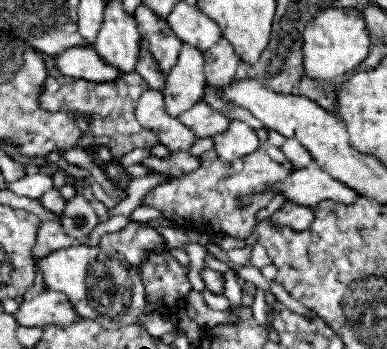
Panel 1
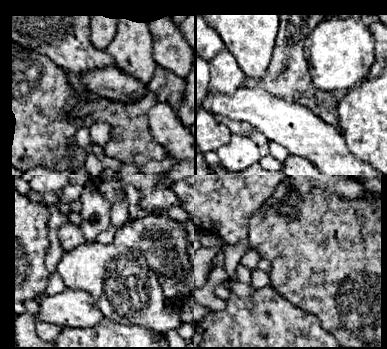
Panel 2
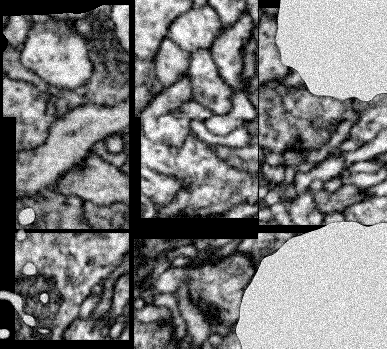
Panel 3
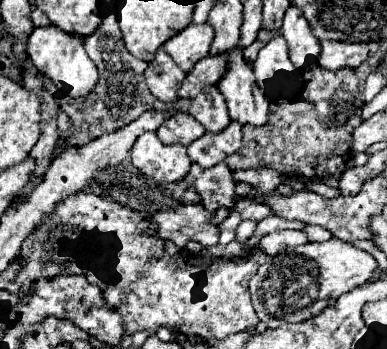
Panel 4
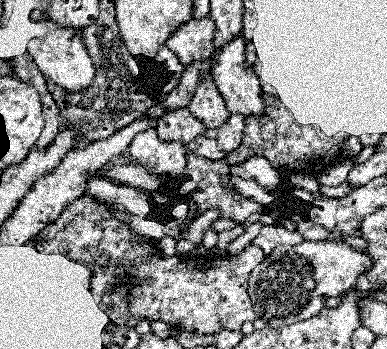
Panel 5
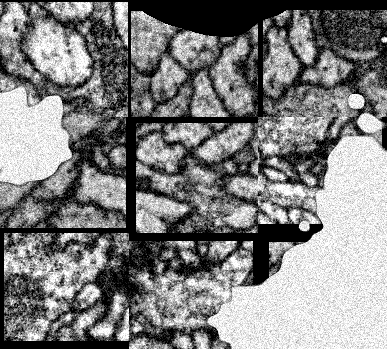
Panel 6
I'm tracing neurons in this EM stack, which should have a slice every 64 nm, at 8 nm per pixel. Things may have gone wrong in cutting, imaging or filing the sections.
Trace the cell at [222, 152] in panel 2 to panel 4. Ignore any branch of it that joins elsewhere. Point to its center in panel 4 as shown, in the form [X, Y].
[165, 164]

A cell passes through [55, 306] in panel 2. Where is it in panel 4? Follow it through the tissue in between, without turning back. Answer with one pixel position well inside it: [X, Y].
[385, 317]

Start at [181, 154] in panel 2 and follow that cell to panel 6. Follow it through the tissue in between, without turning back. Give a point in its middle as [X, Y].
[223, 145]

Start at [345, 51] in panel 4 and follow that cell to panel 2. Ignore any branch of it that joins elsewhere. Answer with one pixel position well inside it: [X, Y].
[107, 81]

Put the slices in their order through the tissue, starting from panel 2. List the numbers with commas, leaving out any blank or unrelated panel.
2, 1, 3, 6, 5, 4

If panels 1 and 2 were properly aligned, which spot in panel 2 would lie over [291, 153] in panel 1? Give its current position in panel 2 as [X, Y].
[294, 168]

